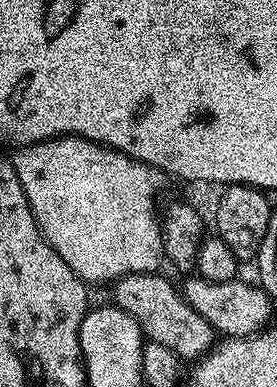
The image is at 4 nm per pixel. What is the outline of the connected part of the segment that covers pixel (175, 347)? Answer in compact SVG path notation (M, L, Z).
M158 272L130 273L114 282L114 304L124 309L143 329L144 338L161 343L161 347L169 347L184 362L191 363L211 352L217 341L215 328L193 307L189 307L182 292L167 277L159 277Z

